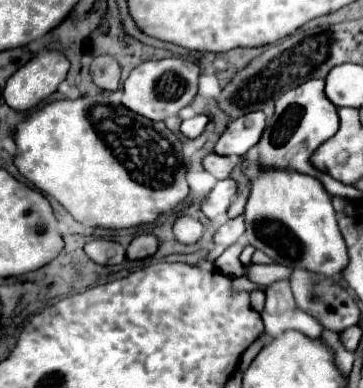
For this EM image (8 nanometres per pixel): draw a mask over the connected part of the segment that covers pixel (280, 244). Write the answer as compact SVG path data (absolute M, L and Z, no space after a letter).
M245 159L241 171L249 177L249 197L245 205L245 239L279 265L307 267L323 275L337 277L347 265L347 247L339 235L337 215L331 197L319 179L293 169L261 167Z

